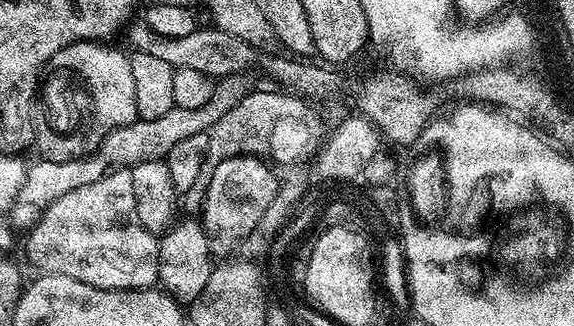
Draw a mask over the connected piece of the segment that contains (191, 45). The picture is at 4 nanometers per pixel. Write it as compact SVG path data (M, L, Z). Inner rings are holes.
M144 22L134 23L128 32L129 40L134 44L132 47L136 51L151 54L162 62L170 64L173 69L196 70L210 78L234 75L236 72L242 71L241 68L248 64L251 52L253 52L249 44L243 43L241 40L235 39L233 35L219 31L218 28L212 26L206 26L206 28L199 26L183 38L163 38L163 34L155 34L155 30L148 28Z

